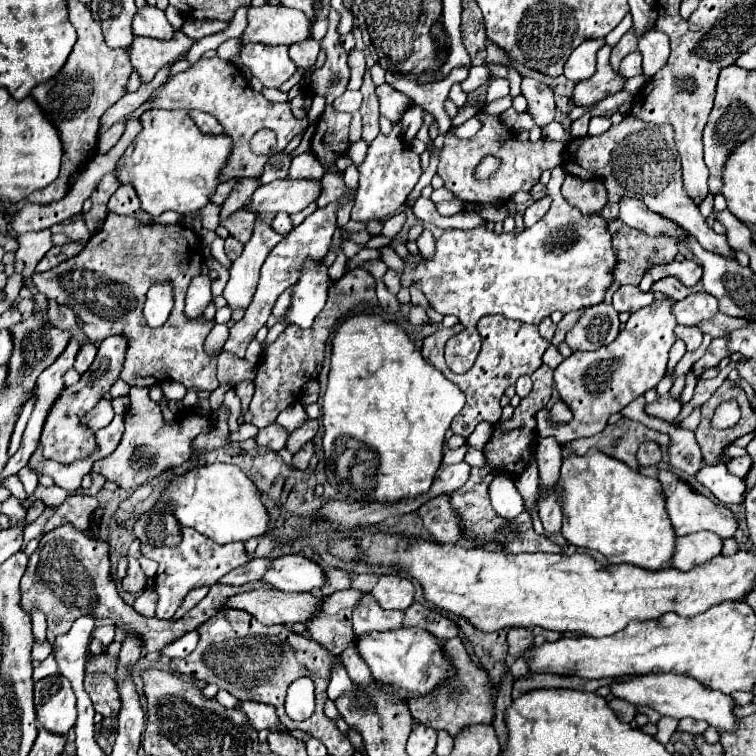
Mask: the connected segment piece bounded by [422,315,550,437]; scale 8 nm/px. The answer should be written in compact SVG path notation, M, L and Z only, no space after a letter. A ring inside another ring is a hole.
M486 315L478 321L476 325L480 337L482 337L482 349L476 357L476 363L470 371L456 375L450 373L446 361L444 361L444 345L446 341L460 333L462 327L454 325L454 327L440 327L436 331L436 335L430 335L428 339L424 339L422 343L422 357L432 363L436 369L440 369L444 373L446 379L450 379L452 383L456 383L460 387L460 391L466 395L466 405L464 409L454 417L452 421L452 431L454 435L462 435L468 437L474 427L480 421L488 421L488 423L498 423L500 415L502 415L502 407L500 407L500 397L504 395L504 391L516 383L518 377L522 375L532 375L540 365L542 365L542 353L546 351L546 347L550 343L546 343L540 335L536 327L526 327L524 323L516 323L510 319L504 319L502 315Z

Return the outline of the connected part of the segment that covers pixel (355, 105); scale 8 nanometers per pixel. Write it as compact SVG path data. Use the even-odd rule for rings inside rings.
M346 91L342 97L334 101L336 111L346 111L346 113L356 113L362 105L362 95L360 91Z

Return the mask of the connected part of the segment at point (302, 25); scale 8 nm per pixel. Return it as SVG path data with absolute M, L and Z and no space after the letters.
M250 7L248 27L242 33L242 43L266 43L266 45L294 45L312 37L312 19L302 11L290 7Z

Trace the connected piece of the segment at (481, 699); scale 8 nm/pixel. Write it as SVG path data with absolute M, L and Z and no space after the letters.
M460 637L444 641L442 647L448 653L448 657L452 659L456 671L448 685L432 691L428 695L408 695L408 707L410 707L412 717L420 723L426 723L428 727L432 727L436 731L446 729L452 737L456 737L462 729L466 729L474 723L490 725L494 721L494 701L492 701L492 683L490 683L488 673L470 661Z

